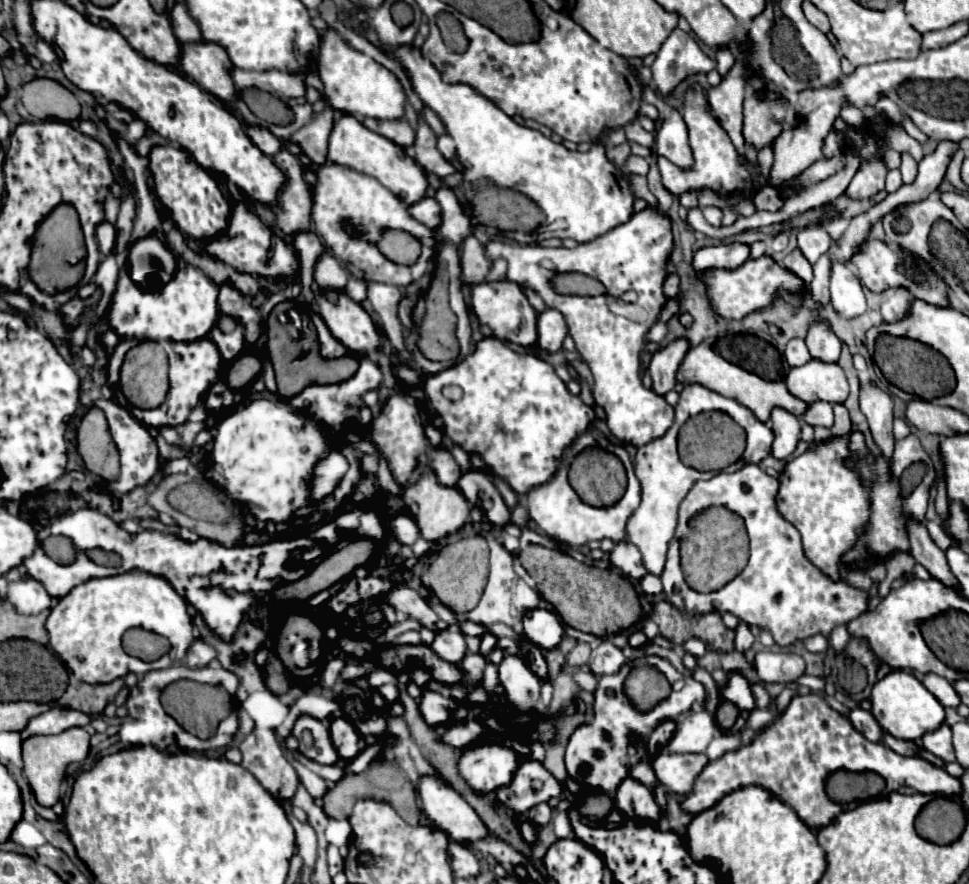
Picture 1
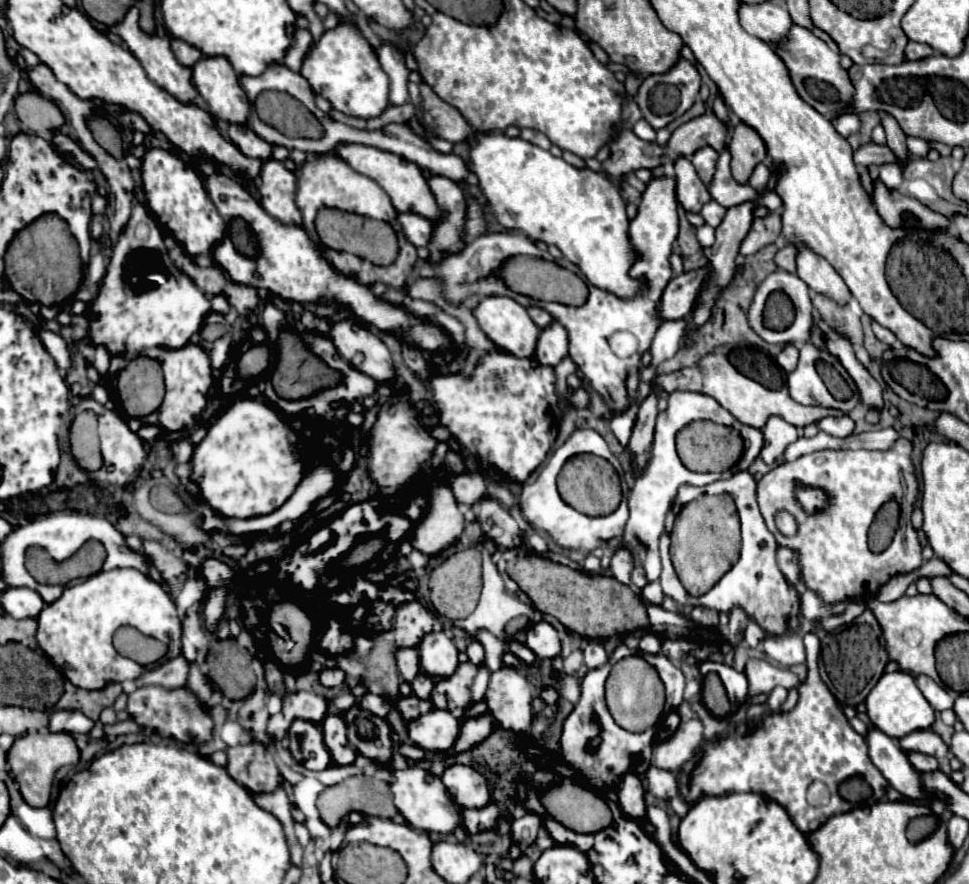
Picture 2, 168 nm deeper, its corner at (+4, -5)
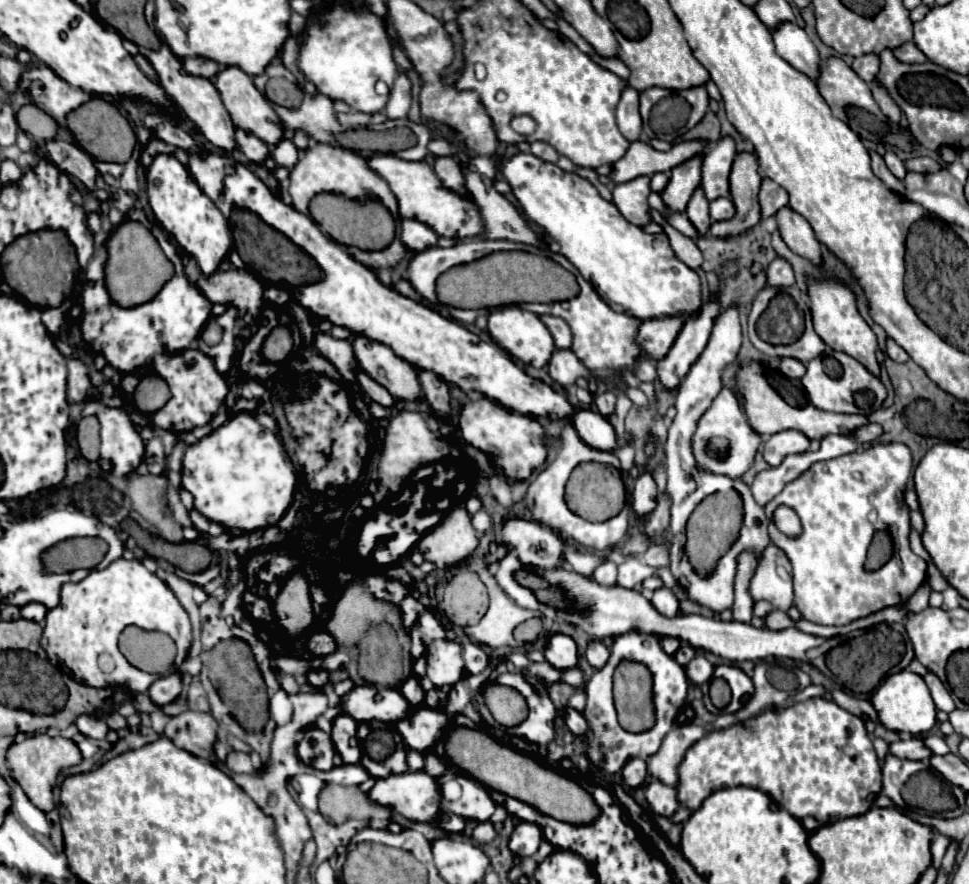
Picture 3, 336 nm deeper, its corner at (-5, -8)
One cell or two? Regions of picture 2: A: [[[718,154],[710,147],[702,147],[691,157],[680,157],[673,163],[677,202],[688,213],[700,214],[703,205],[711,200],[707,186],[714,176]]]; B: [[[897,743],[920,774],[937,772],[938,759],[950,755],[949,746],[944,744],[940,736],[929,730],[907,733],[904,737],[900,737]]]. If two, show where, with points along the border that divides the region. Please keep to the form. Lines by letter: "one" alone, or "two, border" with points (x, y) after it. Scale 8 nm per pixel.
A: two, border (689, 158), (697, 175), (707, 185)
B: two, border (906, 753), (910, 751), (923, 752), (937, 759)

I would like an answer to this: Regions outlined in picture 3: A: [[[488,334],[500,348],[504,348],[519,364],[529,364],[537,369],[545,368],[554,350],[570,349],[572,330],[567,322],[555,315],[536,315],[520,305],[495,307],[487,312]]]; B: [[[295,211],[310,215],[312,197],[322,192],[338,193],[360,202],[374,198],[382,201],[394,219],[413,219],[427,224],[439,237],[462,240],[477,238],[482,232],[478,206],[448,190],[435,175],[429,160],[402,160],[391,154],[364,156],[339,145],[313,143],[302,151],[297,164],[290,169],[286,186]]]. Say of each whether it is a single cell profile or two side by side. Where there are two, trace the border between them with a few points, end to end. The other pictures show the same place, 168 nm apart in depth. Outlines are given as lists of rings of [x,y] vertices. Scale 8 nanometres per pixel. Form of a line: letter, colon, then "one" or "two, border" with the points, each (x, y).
A: two, border (540, 315), (539, 319), (548, 330), (556, 348)
B: two, border (367, 156), (367, 164), (386, 183), (396, 197), (397, 214), (401, 218)

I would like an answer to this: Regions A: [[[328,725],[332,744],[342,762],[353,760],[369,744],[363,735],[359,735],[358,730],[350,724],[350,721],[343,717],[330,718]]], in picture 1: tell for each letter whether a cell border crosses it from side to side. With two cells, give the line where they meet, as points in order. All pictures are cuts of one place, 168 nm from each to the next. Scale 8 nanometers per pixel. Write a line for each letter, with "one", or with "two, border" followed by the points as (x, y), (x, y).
A: one

